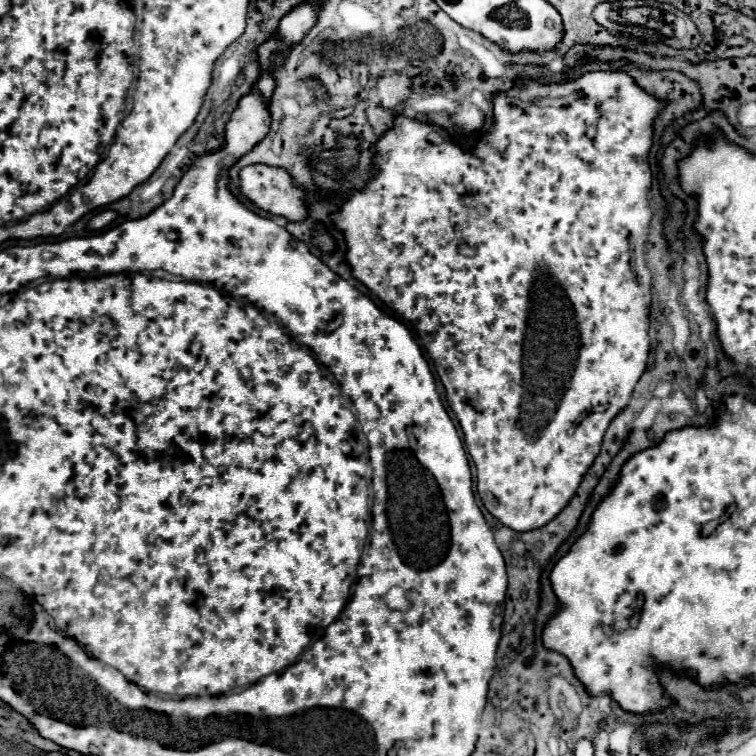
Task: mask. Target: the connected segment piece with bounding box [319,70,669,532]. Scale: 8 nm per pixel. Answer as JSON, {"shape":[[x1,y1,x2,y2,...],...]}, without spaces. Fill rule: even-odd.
{"shape":[[595,70,583,74,579,80,565,80,557,84,547,84,541,78,527,78,523,86,513,84,511,90,493,94,493,126,475,142,473,148,461,150,449,140,437,144,437,130,441,128,419,122,415,118,395,116,393,126,387,128,373,146,373,178,361,190,351,190,345,196,339,196,337,192,319,192,321,198,335,200,335,204,339,206,335,212,329,214,329,218,333,228,337,228,345,236,345,260,351,266,353,276,361,280,369,290,373,290,387,306,391,306,397,314,413,324,419,344,427,350,439,374,439,380,445,386,449,408,455,412,461,424,467,452,477,468,479,498,491,516,495,516,499,522,515,532,541,528,567,506,583,474,599,454,601,440,609,422,627,406,629,396,647,366,651,270,645,262,645,242,653,218,647,196,651,190,647,156,653,146,653,122,667,104,669,102,665,102,663,98,655,98,647,90,643,90,629,74,615,70],[525,334,535,334,535,346,525,344],[523,360,527,364,527,412,521,408,525,394]]}

